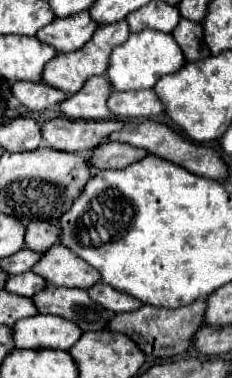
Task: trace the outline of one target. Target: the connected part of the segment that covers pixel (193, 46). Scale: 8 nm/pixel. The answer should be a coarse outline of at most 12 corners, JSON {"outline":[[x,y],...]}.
{"outline":[[182,19],[172,37],[188,63],[206,59],[202,25]]}

